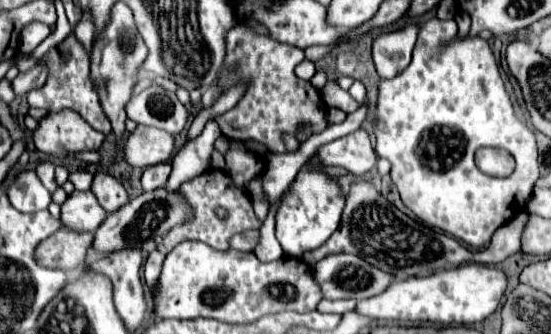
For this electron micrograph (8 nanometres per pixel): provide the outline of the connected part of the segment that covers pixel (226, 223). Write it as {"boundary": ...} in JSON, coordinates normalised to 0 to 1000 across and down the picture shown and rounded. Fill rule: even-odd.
{"boundary":[[[381,506],[336,542],[328,560],[325,560],[325,584],[336,596],[339,614],[347,614],[350,626],[350,650],[343,662],[336,662],[332,674],[321,674],[314,680],[299,716],[289,728],[289,740],[281,751],[270,757],[267,769],[267,787],[263,787],[263,841],[274,865],[278,883],[289,877],[289,823],[292,823],[292,793],[303,769],[303,757],[328,722],[343,722],[343,716],[361,716],[376,734],[383,734],[387,746],[394,751],[416,751],[416,722],[423,704],[430,698],[441,698],[441,692],[452,692],[452,686],[470,686],[474,680],[474,662],[463,650],[459,638],[459,620],[456,620],[456,596],[452,596],[452,578],[430,554],[423,554],[423,542],[416,521],[407,509]],[[394,620],[405,620],[412,626],[412,650],[401,656],[394,650],[390,626]]]}

